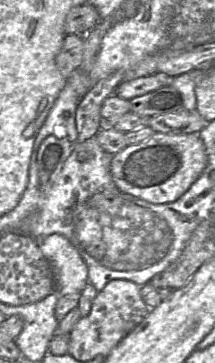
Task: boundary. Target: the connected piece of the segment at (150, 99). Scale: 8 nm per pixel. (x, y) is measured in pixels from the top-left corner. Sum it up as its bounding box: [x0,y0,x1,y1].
[130,86,184,117]

